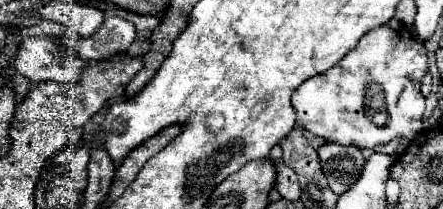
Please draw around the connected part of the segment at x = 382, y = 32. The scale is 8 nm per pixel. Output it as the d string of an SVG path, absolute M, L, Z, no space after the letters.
M381 25L381 27L375 27L375 29L371 29L369 33L365 33L365 35L359 39L357 47L351 49L351 51L349 51L337 65L333 65L329 71L325 71L325 73L321 73L321 75L315 75L315 77L307 79L305 83L301 83L301 85L297 87L297 91L293 93L293 99L291 99L291 101L293 101L293 107L295 107L295 111L297 111L299 123L301 123L307 131L311 131L313 135L323 137L323 139L329 141L329 143L355 145L355 147L369 147L369 149L375 149L377 145L385 145L385 143L389 143L389 141L395 139L395 137L415 139L415 137L419 137L419 133L423 131L421 121L423 121L423 111L425 111L425 97L421 95L419 85L421 85L421 77L423 77L425 73L427 73L427 51L425 51L423 43L417 41L417 39L413 39L405 29L399 31L399 29L391 27L391 25Z

